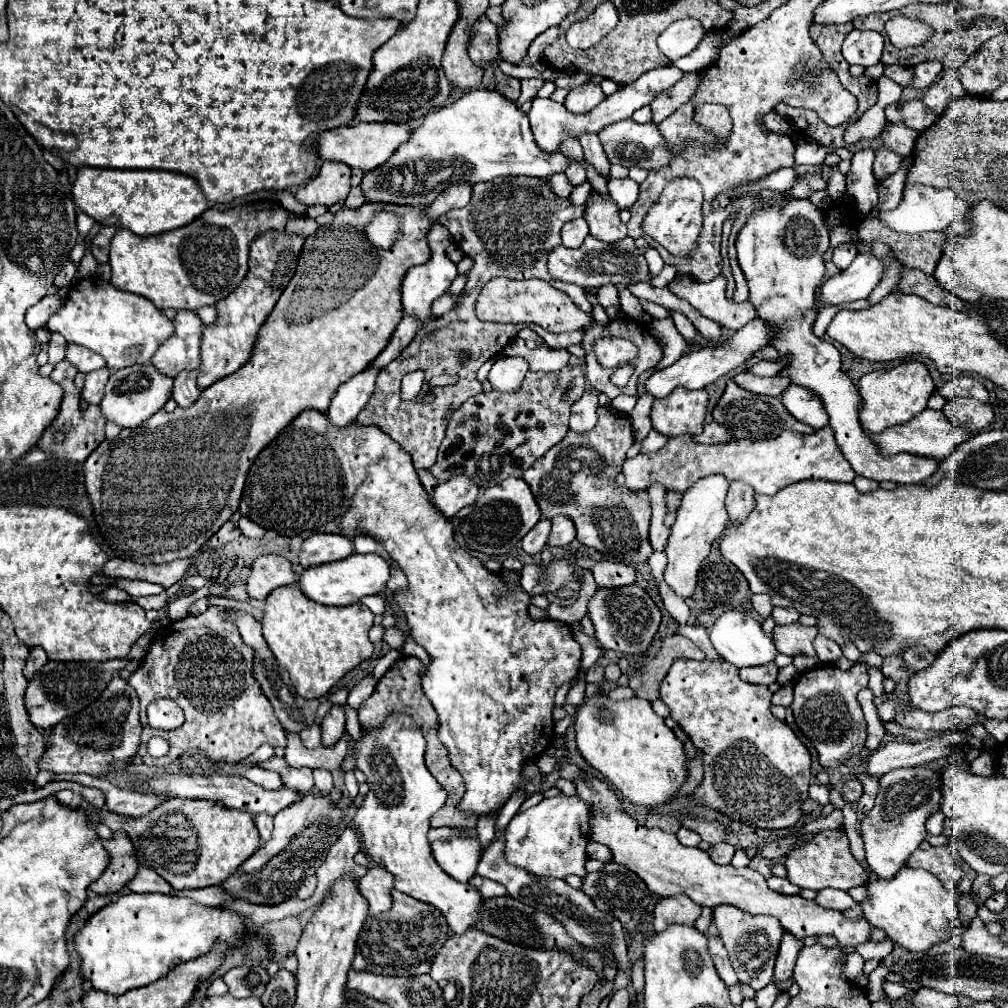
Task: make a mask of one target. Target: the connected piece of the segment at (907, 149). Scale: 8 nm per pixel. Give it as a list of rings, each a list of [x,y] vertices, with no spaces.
[[[890,125],[876,141],[862,139],[862,141],[858,141],[854,147],[846,147],[846,149],[852,151],[852,153],[856,153],[856,151],[860,151],[860,149],[878,147],[880,143],[884,143],[886,147],[894,149],[898,155],[908,157],[908,155],[912,155],[912,151],[914,151],[916,137],[918,137],[918,133],[916,133],[914,129],[908,129],[908,127],[904,127],[904,125]]]

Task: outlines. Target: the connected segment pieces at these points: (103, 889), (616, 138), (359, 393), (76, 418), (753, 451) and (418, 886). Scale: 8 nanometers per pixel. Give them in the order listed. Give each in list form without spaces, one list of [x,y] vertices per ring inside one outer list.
[[[114,833],[114,839],[104,841],[104,847],[110,853],[110,865],[102,873],[98,881],[90,885],[90,889],[98,895],[110,895],[120,893],[122,887],[132,881],[132,877],[138,871],[138,859],[132,841],[128,841],[126,833]]]
[[[626,119],[604,127],[598,137],[610,163],[644,169],[660,169],[668,165],[668,149],[658,127],[652,123],[640,125],[632,119]]]
[[[368,367],[338,387],[328,409],[328,419],[332,421],[332,425],[346,427],[356,421],[362,405],[366,405],[374,391],[374,381],[378,373],[378,367]]]
[[[66,359],[60,361],[54,371],[50,373],[50,377],[62,385],[64,389],[64,399],[62,399],[62,405],[60,405],[60,415],[56,417],[54,423],[64,423],[64,435],[66,439],[62,443],[54,441],[54,433],[58,431],[58,427],[48,427],[38,443],[38,447],[46,453],[52,453],[54,457],[60,457],[60,459],[68,459],[68,461],[86,461],[86,457],[106,439],[104,435],[104,423],[106,423],[106,417],[102,415],[102,409],[98,405],[88,405],[88,409],[84,413],[80,413],[80,393],[78,389],[74,387],[74,375],[78,373],[78,369],[74,365],[70,365]]]
[[[830,425],[814,431],[812,435],[802,435],[796,431],[784,431],[776,439],[764,441],[748,441],[738,439],[724,445],[700,445],[694,443],[690,435],[670,437],[668,443],[648,455],[636,455],[634,459],[626,459],[622,473],[626,475],[626,485],[636,489],[646,489],[650,481],[662,483],[666,489],[682,491],[688,485],[694,485],[704,475],[724,475],[728,481],[744,481],[754,487],[756,493],[776,493],[782,487],[804,481],[804,479],[826,479],[826,481],[842,481],[852,483],[856,477],[850,463],[844,459]]]
[[[390,713],[376,731],[362,731],[362,739],[354,749],[358,769],[368,777],[370,791],[360,805],[354,823],[362,835],[368,857],[396,877],[394,887],[436,907],[446,917],[450,931],[464,935],[480,921],[484,899],[470,883],[448,877],[432,857],[426,835],[430,831],[430,817],[446,803],[446,791],[424,765],[424,747],[426,741],[418,725],[400,713]]]

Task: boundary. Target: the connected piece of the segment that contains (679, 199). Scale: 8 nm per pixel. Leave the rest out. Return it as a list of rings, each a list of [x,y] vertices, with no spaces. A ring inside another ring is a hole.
[[[676,177],[672,179],[658,201],[648,209],[642,229],[644,233],[656,240],[660,245],[664,245],[670,253],[674,255],[688,255],[692,247],[696,247],[696,237],[700,233],[700,223],[702,223],[702,189],[696,179],[690,177]]]

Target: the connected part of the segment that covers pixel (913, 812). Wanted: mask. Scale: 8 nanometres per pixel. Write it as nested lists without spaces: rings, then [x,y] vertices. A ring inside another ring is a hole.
[[[956,749],[956,753],[952,753],[952,757],[948,761],[932,763],[932,765],[926,765],[926,767],[896,769],[896,771],[890,771],[890,773],[880,777],[880,791],[878,791],[878,797],[876,797],[876,805],[860,821],[860,835],[862,835],[862,841],[864,841],[864,849],[866,849],[866,861],[868,861],[870,869],[880,879],[886,879],[886,881],[892,879],[906,865],[912,851],[916,851],[918,845],[924,841],[924,837],[926,837],[924,821],[934,811],[940,811],[940,769],[946,763],[952,763],[952,759],[956,755],[958,755],[958,749]]]

